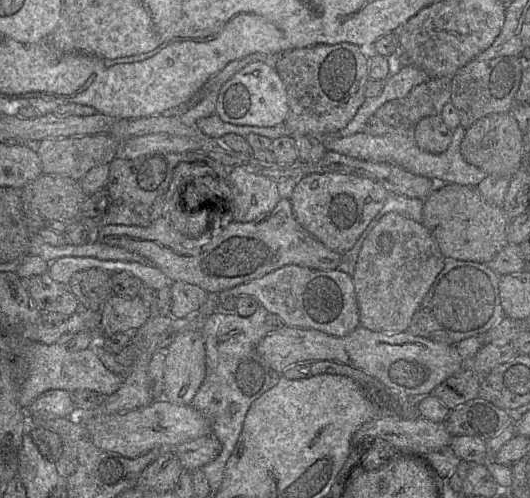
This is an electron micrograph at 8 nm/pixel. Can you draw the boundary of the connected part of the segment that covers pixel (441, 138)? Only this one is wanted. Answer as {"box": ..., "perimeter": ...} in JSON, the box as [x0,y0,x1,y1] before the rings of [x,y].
{"box":[414,115,453,153],"perimeter":[[[440,115],[427,116],[414,125],[414,138],[417,146],[428,153],[442,153],[450,145],[453,130]]]}

